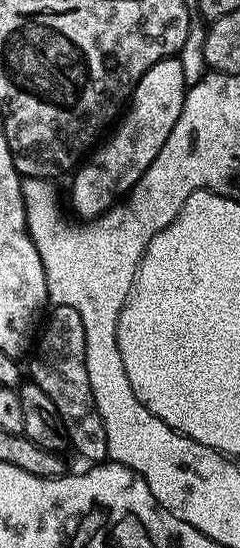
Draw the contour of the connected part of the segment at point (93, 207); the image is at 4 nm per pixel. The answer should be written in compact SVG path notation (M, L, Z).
M178 56L161 58L159 62L152 64L152 68L148 68L148 72L144 72L144 76L140 76L134 93L130 95L128 109L125 111L126 119L124 114L121 121L113 127L114 135L110 139L107 137L73 171L70 206L79 214L79 219L99 218L119 199L129 194L134 185L142 179L152 160L156 160L160 148L164 148L164 140L168 140L184 108L188 89L186 70L182 67L180 59Z

